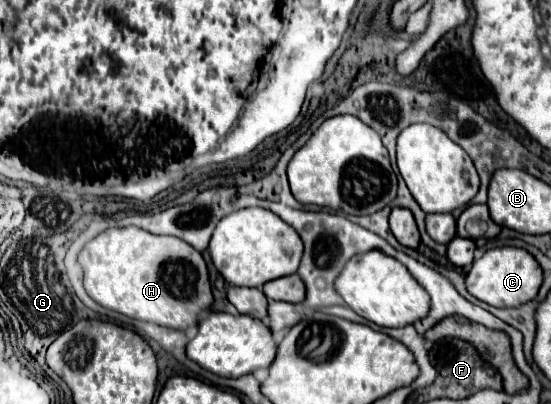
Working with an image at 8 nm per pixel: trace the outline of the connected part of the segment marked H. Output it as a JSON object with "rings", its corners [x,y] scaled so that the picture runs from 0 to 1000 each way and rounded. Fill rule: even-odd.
{"rings":[[[247,559],[192,564],[145,619],[142,649],[152,668],[152,718],[160,723],[160,733],[181,757],[243,792],[276,797],[316,817],[338,817],[345,807],[356,807],[359,772],[374,767],[385,752],[377,668],[367,629],[341,599],[316,584],[283,584]]]}

